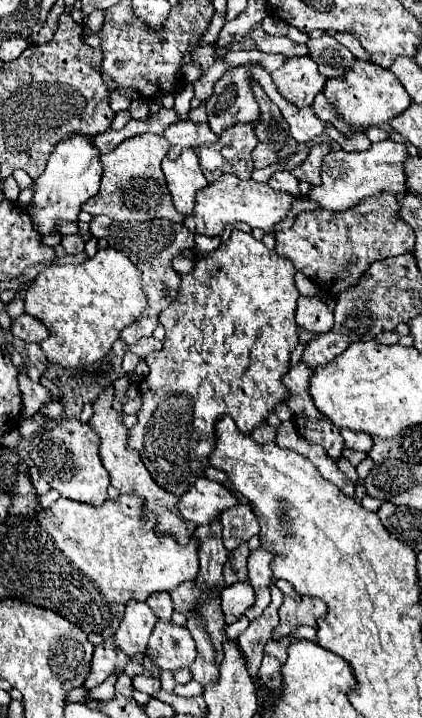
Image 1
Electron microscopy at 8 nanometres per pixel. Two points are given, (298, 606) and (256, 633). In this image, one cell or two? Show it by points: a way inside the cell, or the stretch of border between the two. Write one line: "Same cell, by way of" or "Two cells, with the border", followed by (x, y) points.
Two cells, with the border (273, 640), (272, 633), (278, 626), (279, 610), (283, 603), (283, 593), (276, 587), (276, 581)

